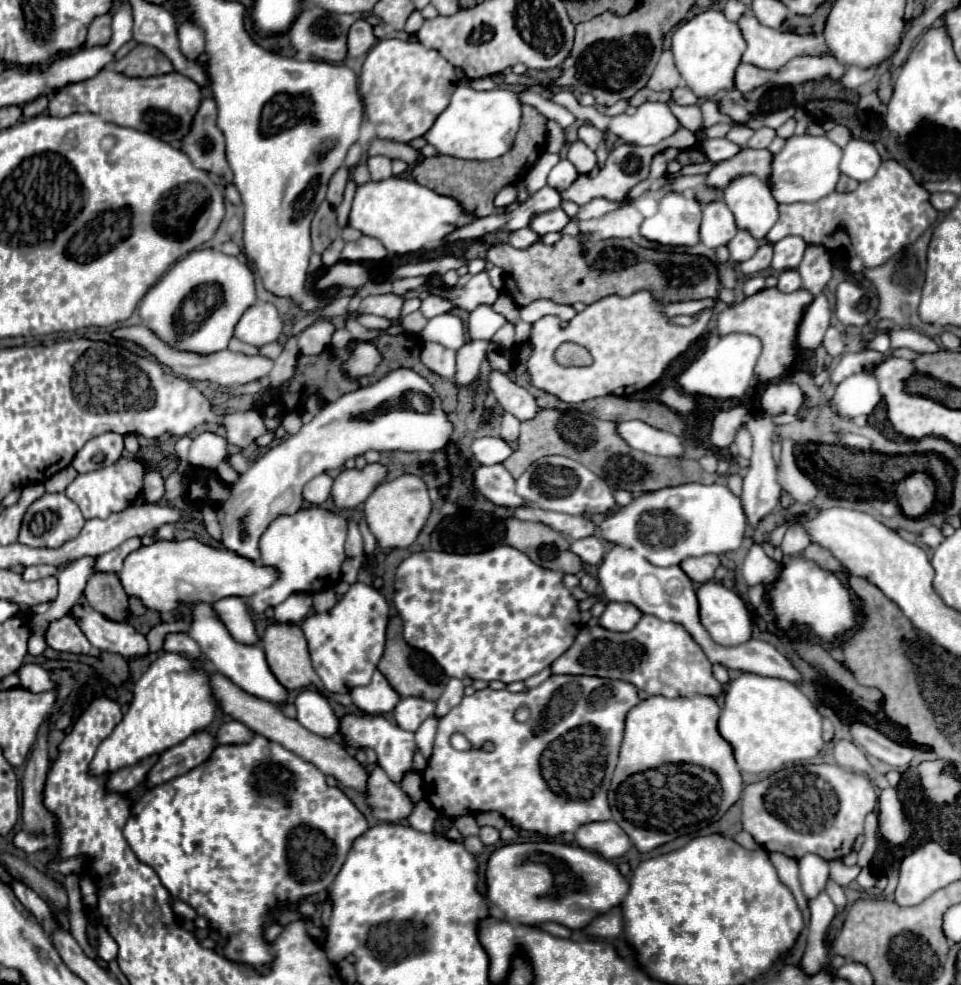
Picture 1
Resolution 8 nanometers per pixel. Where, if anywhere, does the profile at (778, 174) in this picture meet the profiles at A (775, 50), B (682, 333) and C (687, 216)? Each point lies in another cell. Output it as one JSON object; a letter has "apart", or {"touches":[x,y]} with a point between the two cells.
{"A":"apart","B":"apart","C":"apart"}

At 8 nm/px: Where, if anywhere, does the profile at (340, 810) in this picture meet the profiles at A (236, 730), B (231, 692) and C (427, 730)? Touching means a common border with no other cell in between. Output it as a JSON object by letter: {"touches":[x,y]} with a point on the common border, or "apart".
{"A":{"touches":[238,744]},"B":{"touches":[291,751]},"C":"apart"}

